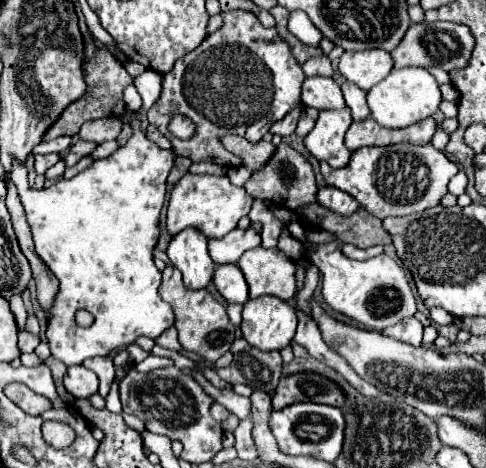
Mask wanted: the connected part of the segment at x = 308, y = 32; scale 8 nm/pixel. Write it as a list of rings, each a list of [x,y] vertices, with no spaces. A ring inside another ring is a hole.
[[[292,12],[290,14],[288,30],[308,46],[318,46],[322,40],[322,32],[312,24],[312,20],[308,20],[308,16],[304,12]]]

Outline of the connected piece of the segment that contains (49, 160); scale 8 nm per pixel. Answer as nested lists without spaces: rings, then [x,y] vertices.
[[[36,154],[34,158],[36,158],[36,164],[34,164],[36,174],[44,174],[50,166],[54,166],[54,164],[60,160],[58,154],[48,154],[48,156],[40,156],[40,154]]]

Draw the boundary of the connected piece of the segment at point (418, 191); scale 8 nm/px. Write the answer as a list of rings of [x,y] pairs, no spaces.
[[[392,144],[384,148],[360,148],[352,154],[348,166],[340,170],[320,162],[320,172],[328,186],[348,192],[370,214],[384,220],[386,216],[406,216],[422,212],[430,206],[438,206],[440,198],[448,192],[448,180],[458,172],[458,166],[432,144]]]

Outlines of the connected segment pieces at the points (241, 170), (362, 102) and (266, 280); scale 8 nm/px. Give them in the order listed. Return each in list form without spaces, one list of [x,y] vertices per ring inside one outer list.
[[[243,166],[238,168],[230,167],[228,170],[228,177],[232,184],[236,186],[244,185],[251,175],[252,173]]]
[[[344,82],[342,84],[342,94],[344,94],[344,100],[346,100],[346,106],[352,110],[352,118],[356,122],[364,120],[370,116],[368,112],[368,104],[366,104],[366,92],[360,90],[356,84],[352,82]]]
[[[256,246],[238,260],[238,266],[246,276],[250,298],[272,294],[280,300],[288,300],[290,296],[294,296],[296,268],[282,250]]]

